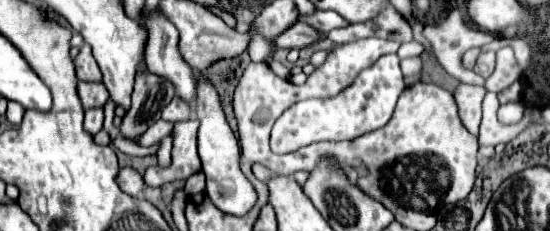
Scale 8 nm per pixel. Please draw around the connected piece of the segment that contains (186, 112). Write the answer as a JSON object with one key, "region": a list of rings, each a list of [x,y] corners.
{"region":[[[174,96],[174,100],[162,110],[162,118],[170,120],[170,122],[182,122],[190,118],[190,108],[186,108],[186,104],[182,104],[182,100],[178,100],[178,96]]]}

